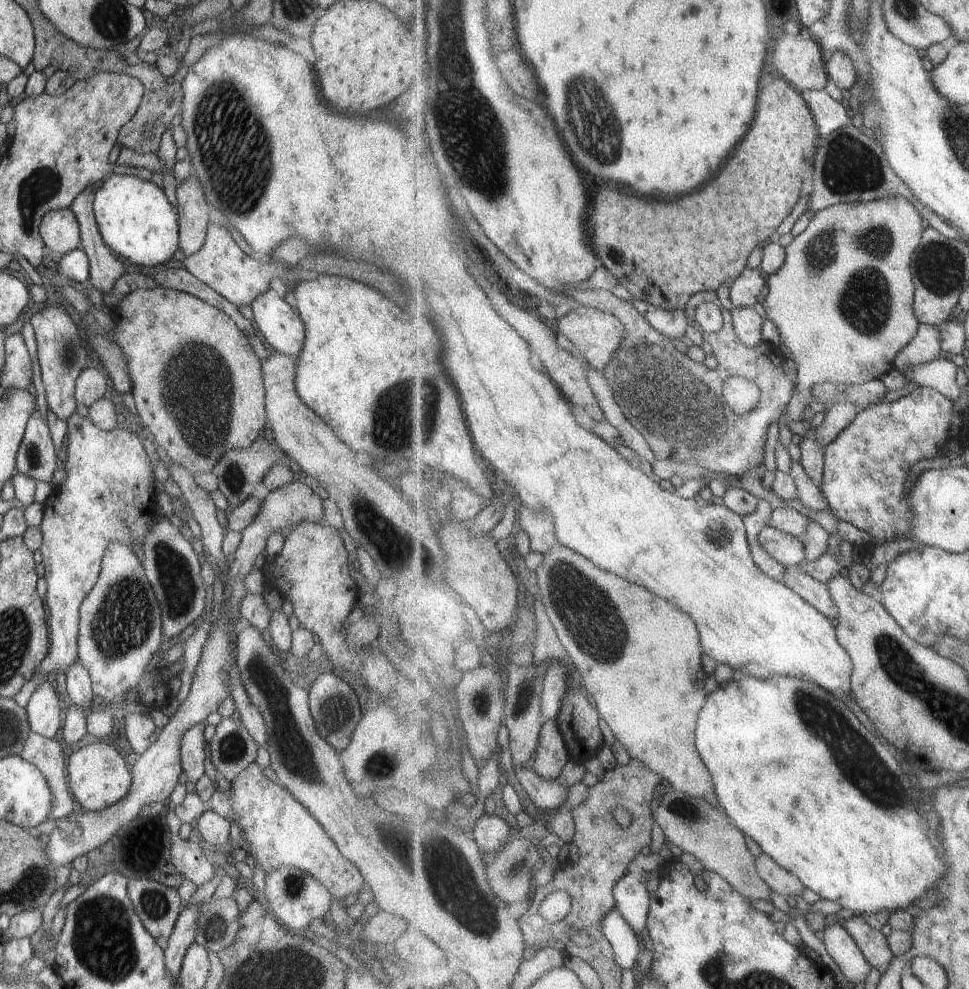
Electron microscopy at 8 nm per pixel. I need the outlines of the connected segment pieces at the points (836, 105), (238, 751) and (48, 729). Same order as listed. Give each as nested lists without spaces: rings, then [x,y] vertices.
[[[806,90],[802,93],[815,115],[821,137],[829,136],[831,132],[853,124],[849,108],[843,102],[835,100],[827,90]]]
[[[222,718],[207,741],[210,745],[210,762],[229,782],[255,760],[256,742],[245,730],[240,718]]]
[[[47,679],[33,690],[24,707],[31,732],[48,739],[57,734],[61,726],[59,700],[62,699]]]

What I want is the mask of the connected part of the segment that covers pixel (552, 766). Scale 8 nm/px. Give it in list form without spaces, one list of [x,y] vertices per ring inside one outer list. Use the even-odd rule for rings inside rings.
[[[544,721],[540,739],[533,761],[530,766],[539,776],[547,780],[555,780],[561,776],[564,766],[570,761],[563,736],[555,721]]]

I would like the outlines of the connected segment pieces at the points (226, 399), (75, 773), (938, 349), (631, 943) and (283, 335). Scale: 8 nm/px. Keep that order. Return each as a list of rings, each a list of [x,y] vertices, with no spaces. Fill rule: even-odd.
[[[159,286],[133,290],[111,310],[115,320],[111,336],[124,354],[136,413],[164,461],[177,463],[192,475],[209,473],[224,452],[251,446],[266,423],[261,361],[231,318],[193,295]]]
[[[108,742],[89,743],[73,751],[67,758],[66,770],[68,789],[85,811],[98,811],[111,806],[127,794],[132,781],[130,760],[126,759],[115,745]]]
[[[921,324],[915,340],[893,361],[894,369],[903,374],[945,357],[941,343],[938,327]]]
[[[616,908],[602,920],[602,927],[605,936],[614,948],[619,966],[636,971],[639,952],[641,952],[642,944],[646,942],[629,926]]]
[[[270,288],[258,294],[250,307],[263,340],[277,353],[297,358],[304,341],[304,324],[298,312]]]

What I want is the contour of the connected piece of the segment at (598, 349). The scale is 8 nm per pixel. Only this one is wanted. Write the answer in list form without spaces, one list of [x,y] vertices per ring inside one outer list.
[[[579,306],[558,318],[557,326],[581,351],[581,354],[599,371],[604,372],[613,360],[617,349],[626,337],[625,325],[614,314],[593,308]]]

